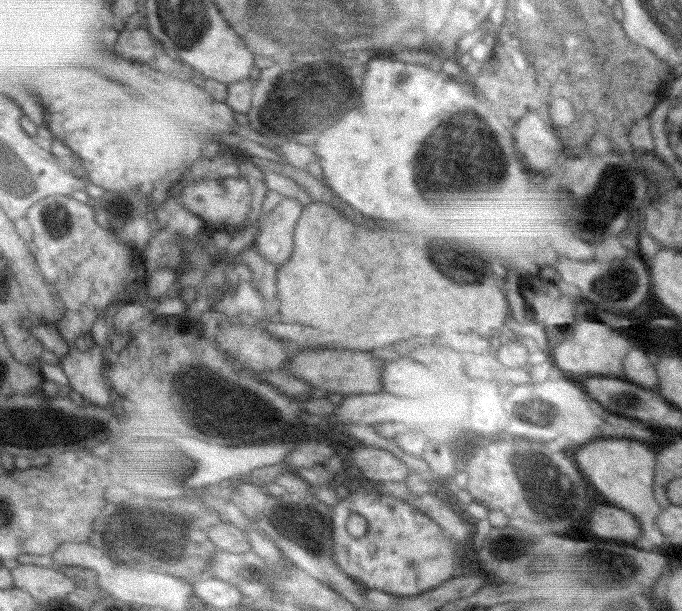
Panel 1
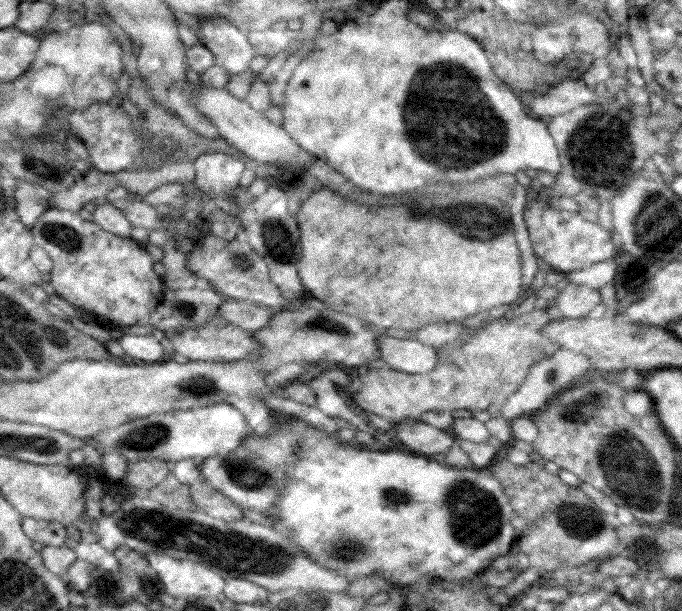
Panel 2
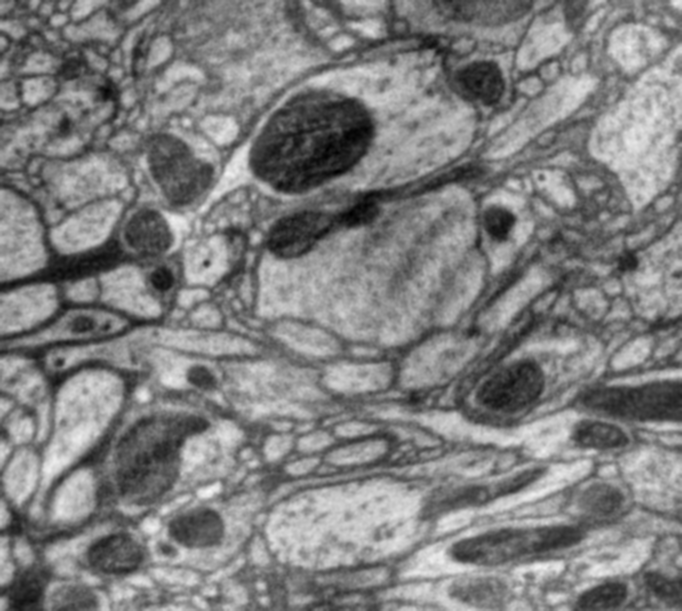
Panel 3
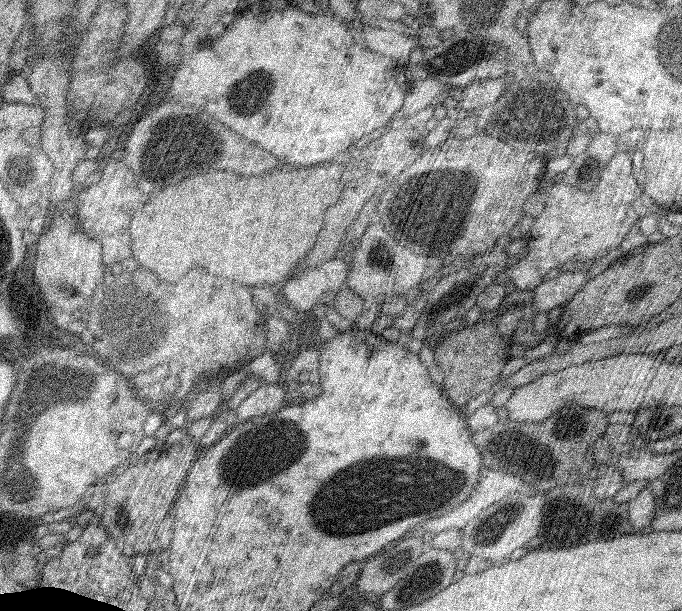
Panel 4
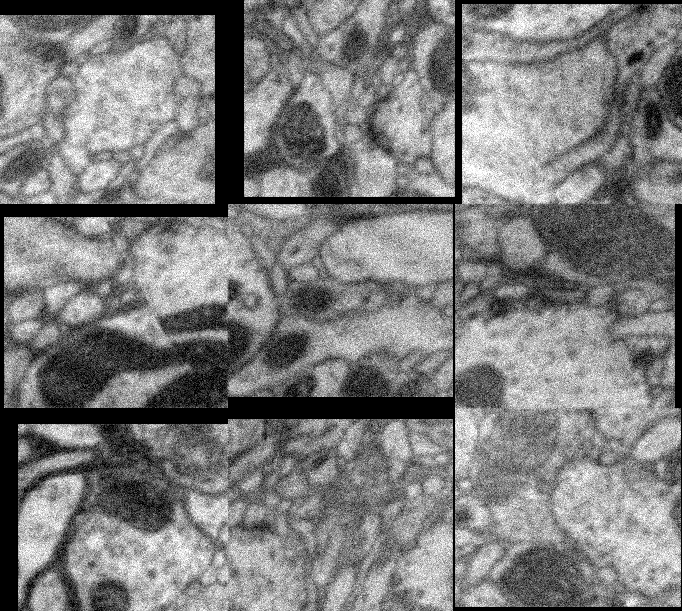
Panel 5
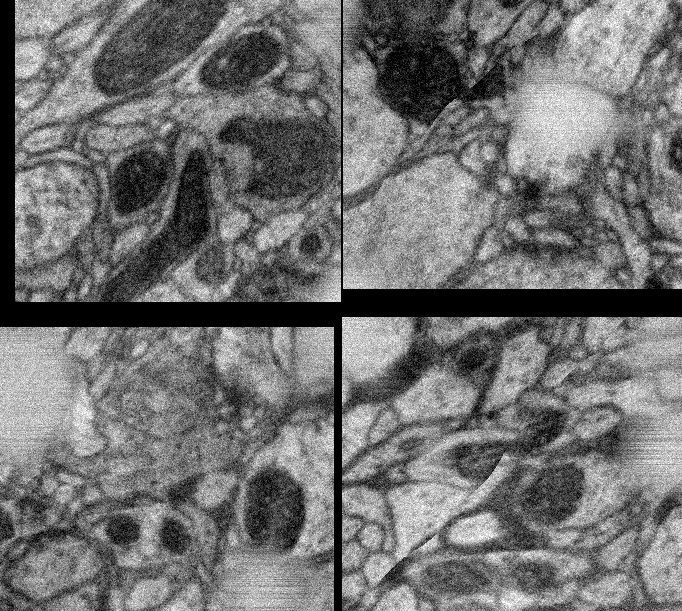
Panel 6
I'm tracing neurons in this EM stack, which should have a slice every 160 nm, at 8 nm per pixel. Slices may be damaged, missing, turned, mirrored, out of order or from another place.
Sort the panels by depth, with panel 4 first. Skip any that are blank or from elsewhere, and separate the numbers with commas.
4, 5, 2, 3, 1, 6

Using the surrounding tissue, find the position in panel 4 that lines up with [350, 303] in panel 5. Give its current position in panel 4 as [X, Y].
[534, 445]

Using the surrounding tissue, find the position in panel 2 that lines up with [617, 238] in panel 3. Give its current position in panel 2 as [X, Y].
[165, 243]

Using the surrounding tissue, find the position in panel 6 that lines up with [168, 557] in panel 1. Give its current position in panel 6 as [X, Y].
[275, 180]

